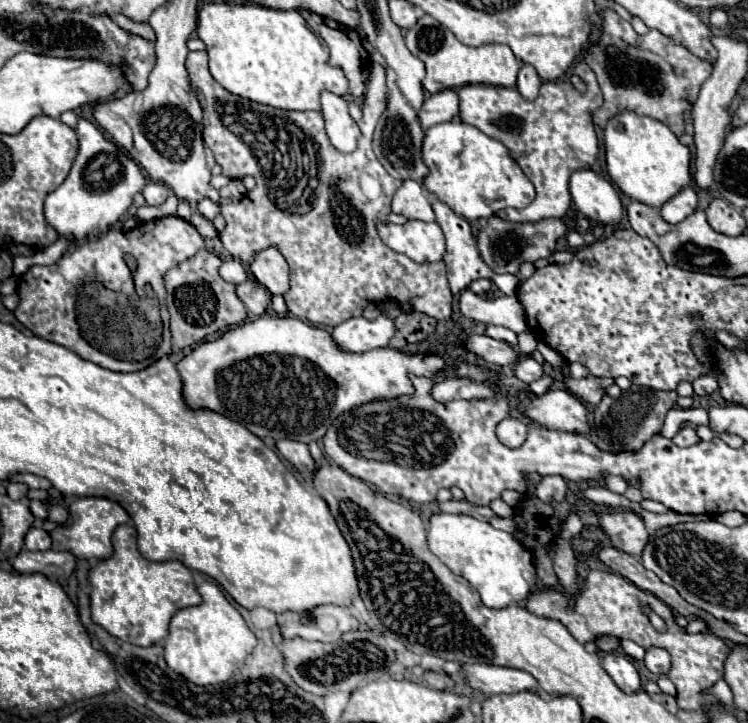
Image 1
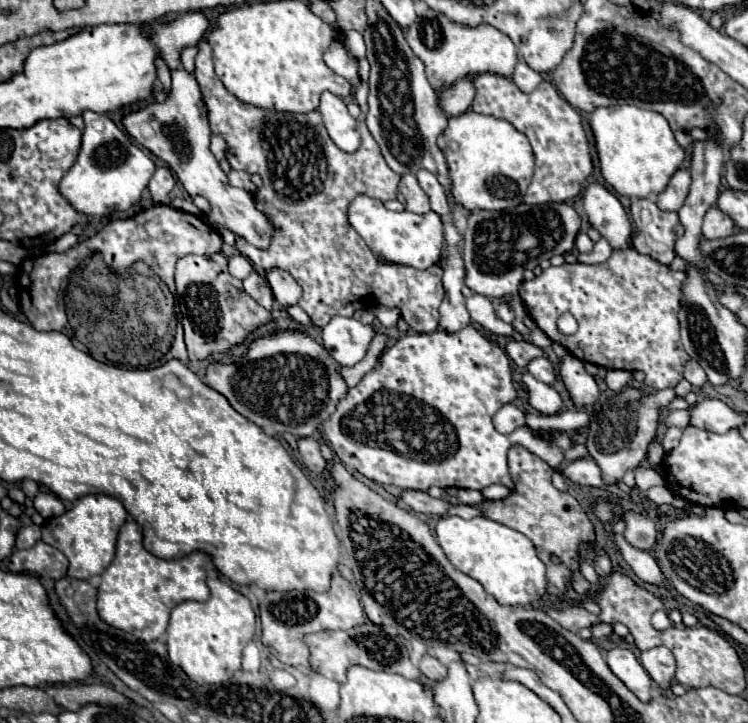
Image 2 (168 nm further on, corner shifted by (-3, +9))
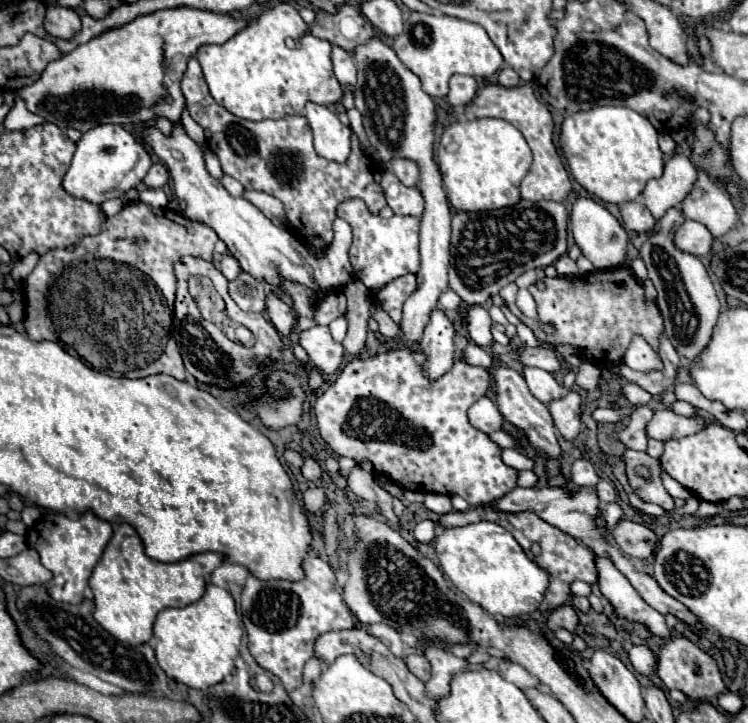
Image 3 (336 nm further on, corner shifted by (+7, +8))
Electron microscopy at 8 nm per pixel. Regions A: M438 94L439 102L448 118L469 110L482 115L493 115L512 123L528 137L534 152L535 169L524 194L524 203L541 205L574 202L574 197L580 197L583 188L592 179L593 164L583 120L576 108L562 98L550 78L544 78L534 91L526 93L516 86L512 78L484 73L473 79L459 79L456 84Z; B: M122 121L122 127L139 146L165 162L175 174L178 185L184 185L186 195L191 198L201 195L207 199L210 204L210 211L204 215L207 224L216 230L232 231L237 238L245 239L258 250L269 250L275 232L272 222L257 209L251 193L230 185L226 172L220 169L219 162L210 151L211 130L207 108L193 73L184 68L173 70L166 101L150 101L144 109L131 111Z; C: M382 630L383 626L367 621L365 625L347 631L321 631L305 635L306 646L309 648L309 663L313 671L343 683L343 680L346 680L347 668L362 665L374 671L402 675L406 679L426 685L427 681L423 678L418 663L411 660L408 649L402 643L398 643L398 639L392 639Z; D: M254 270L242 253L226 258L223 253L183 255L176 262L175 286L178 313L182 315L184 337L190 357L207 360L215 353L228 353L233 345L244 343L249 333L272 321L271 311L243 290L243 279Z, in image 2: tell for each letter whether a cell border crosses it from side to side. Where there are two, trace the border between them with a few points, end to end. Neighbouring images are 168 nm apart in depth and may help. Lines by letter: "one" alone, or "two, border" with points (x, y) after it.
A: two, border (472, 79), (475, 95), (470, 105), (471, 109)
B: one
C: one
D: two, border (228, 258), (228, 271), (242, 280)

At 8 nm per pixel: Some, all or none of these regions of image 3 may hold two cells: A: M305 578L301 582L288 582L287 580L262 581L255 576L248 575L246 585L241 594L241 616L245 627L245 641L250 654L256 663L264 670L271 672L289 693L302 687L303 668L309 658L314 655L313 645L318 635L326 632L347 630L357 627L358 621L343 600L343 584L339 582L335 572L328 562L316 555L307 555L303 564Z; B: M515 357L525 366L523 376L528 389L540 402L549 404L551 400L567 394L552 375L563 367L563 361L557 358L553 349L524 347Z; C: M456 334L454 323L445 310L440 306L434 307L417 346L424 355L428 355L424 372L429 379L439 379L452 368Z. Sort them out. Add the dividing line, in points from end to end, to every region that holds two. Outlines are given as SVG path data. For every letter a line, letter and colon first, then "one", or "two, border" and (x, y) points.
A: one
B: two, border (525, 366), (540, 367), (552, 373)
C: one

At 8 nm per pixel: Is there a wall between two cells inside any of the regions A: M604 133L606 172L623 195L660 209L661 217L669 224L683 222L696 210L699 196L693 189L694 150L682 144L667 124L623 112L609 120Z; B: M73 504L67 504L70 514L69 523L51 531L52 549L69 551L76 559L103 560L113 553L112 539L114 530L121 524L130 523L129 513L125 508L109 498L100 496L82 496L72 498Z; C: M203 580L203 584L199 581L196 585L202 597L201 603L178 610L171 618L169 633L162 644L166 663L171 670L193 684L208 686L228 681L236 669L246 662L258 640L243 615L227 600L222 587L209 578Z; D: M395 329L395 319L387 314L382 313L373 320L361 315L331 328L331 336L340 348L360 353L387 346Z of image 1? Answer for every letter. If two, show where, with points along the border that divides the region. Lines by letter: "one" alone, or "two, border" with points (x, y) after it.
A: two, border (692, 185), (689, 184), (673, 195), (659, 208)
B: one
C: one
D: one

